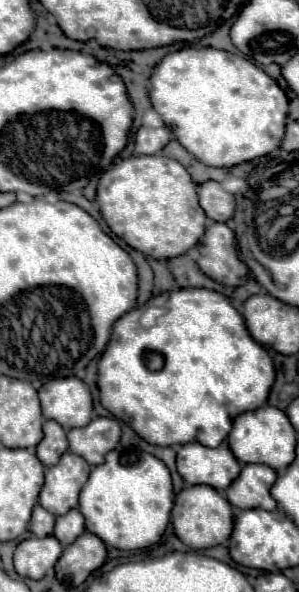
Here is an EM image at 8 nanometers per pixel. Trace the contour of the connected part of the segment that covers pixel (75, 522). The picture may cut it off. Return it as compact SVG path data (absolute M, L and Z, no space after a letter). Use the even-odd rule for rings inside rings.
M78 509L68 511L66 515L56 517L56 529L54 537L60 541L60 545L72 545L80 535L84 533L84 517Z

